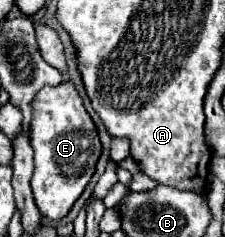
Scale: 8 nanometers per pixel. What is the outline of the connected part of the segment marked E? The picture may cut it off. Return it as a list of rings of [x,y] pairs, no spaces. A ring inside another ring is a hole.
[[[66,80],[58,88],[42,88],[42,92],[38,92],[38,100],[34,100],[30,144],[34,148],[36,164],[32,176],[36,206],[42,216],[50,220],[62,220],[90,182],[102,150],[92,118],[82,106],[82,98],[72,82]]]

